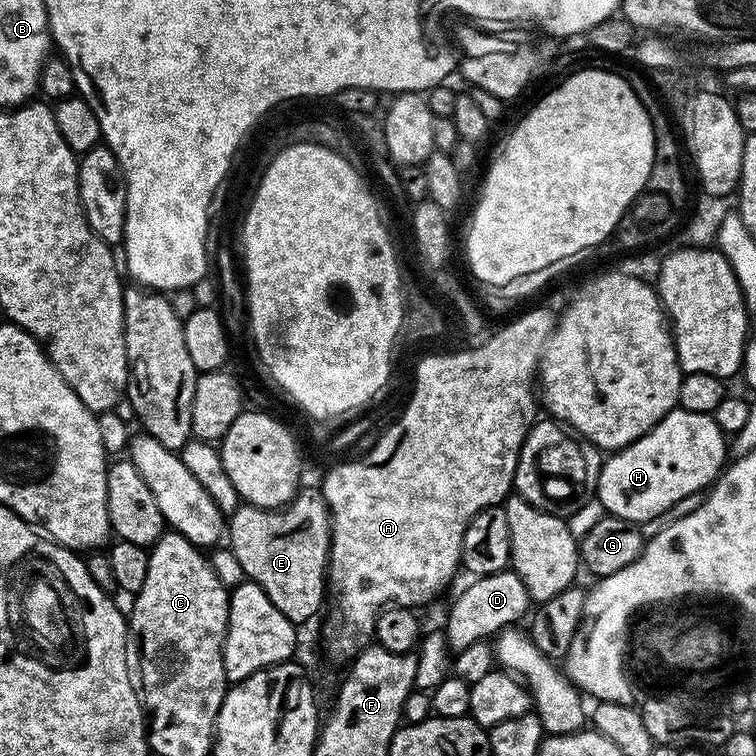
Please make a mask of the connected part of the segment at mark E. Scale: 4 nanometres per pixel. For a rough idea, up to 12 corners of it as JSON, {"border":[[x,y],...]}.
{"border":[[305,487],[283,508],[241,503],[226,544],[303,626],[326,596],[332,516]]}

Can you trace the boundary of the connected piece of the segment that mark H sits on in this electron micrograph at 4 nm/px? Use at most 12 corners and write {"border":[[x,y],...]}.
{"border":[[677,406],[601,463],[607,515],[643,522],[703,493],[725,433]]}

